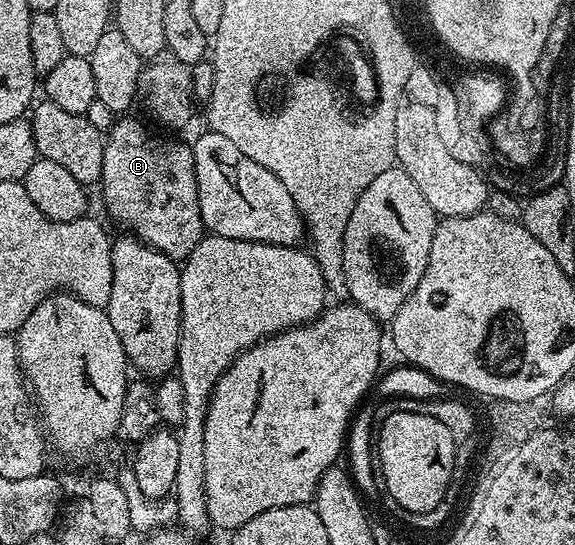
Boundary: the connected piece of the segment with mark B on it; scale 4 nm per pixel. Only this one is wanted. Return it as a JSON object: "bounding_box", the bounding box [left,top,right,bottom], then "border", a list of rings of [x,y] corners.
{"bounding_box":[102,117,204,261],"border":[[[118,117],[105,132],[104,169],[102,170],[102,203],[114,223],[123,227],[123,232],[139,239],[153,251],[158,251],[173,261],[185,261],[200,245],[204,237],[200,217],[200,197],[196,185],[196,165],[191,144],[177,143],[174,139],[161,139],[153,135],[138,119]]]}

